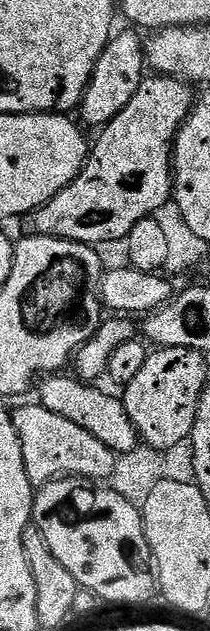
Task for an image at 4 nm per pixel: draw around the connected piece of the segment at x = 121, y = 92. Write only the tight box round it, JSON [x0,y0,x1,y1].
[78,31,146,129]

